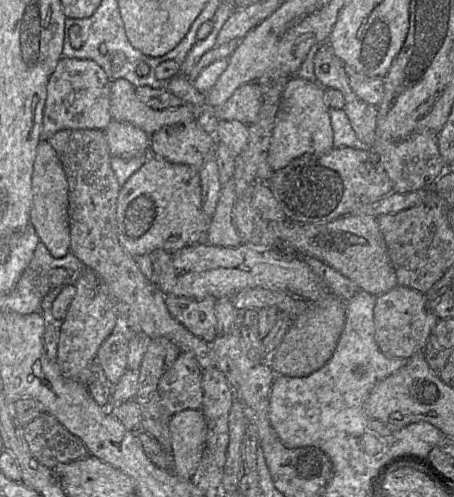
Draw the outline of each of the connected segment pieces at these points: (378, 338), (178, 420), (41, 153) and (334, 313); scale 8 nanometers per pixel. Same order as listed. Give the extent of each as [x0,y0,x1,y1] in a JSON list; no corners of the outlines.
[[373,286,438,359],[169,409,206,481],[30,139,70,258],[269,295,345,377]]

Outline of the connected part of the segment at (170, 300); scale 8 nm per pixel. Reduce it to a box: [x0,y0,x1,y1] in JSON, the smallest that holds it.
[165,295,217,344]

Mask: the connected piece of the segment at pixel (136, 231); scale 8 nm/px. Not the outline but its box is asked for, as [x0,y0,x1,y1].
[116,155,212,258]

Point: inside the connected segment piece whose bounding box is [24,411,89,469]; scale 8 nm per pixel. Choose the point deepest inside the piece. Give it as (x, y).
(51, 444)

